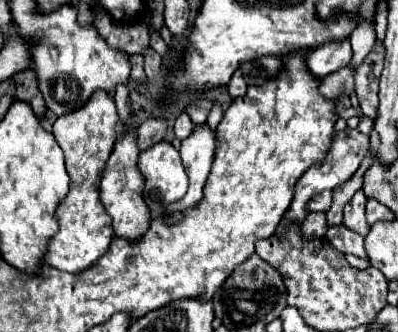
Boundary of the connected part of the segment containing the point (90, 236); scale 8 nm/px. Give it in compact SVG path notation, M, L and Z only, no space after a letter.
M99 89L99 93L95 93L95 97L87 101L87 105L83 105L83 109L67 113L53 123L53 137L65 153L65 167L71 177L69 195L57 209L59 231L51 239L49 251L45 255L45 263L59 271L81 273L83 269L89 269L111 245L111 217L99 201L99 183L103 167L117 139L119 121L121 119L117 115L113 97Z

